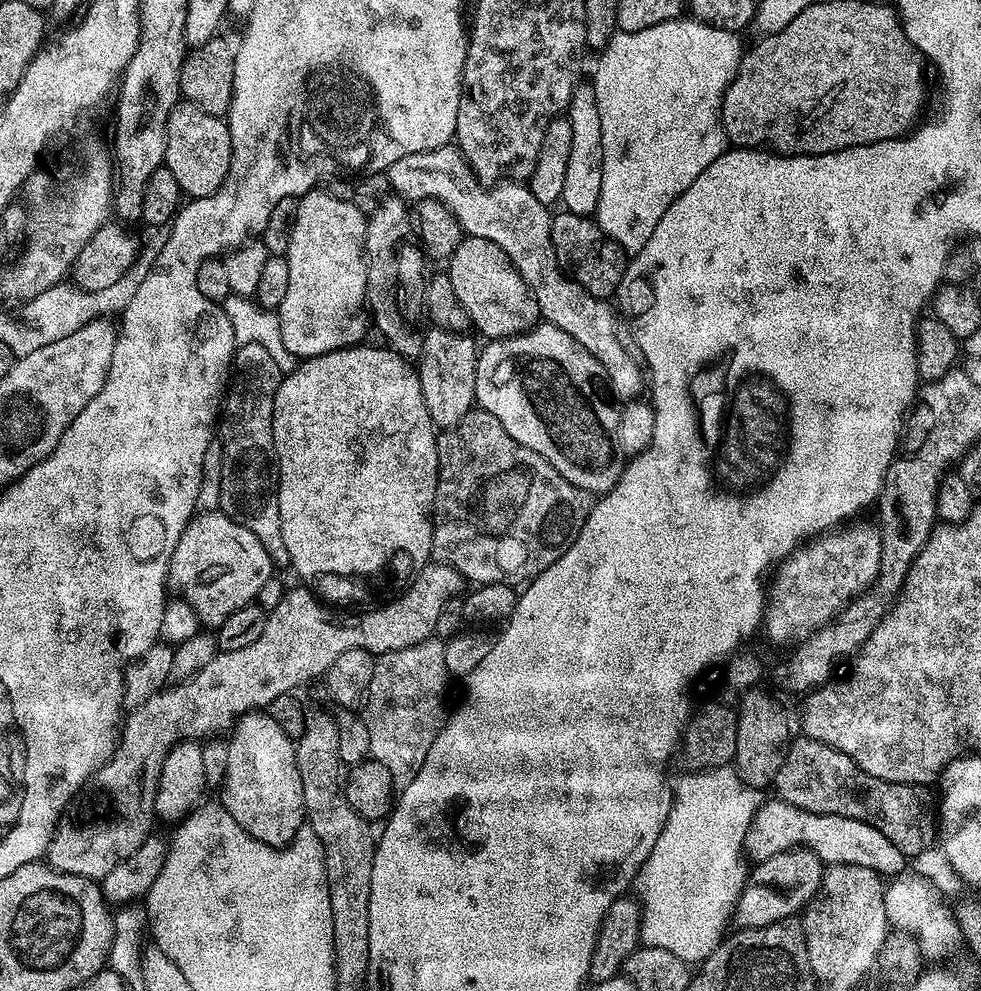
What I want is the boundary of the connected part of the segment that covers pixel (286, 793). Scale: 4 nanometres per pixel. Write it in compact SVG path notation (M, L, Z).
M253 710L241 716L232 734L228 740L230 759L226 761L222 785L225 810L254 838L273 846L291 844L298 830L306 824L302 778L296 765L294 741L264 710Z

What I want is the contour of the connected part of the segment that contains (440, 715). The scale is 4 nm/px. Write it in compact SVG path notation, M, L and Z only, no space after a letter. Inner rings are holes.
M435 638L406 646L406 650L381 652L376 656L372 687L368 689L362 715L370 730L371 759L390 770L393 789L414 782L418 770L422 770L422 762L426 762L426 754L434 746L434 738L444 729L448 683L444 644Z

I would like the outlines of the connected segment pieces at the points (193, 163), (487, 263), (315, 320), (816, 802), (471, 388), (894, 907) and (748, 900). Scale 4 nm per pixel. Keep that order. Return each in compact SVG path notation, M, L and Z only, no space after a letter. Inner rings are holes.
M181 102L172 107L166 122L166 154L164 164L168 166L170 173L174 174L181 193L185 197L212 196L224 184L228 177L230 158L232 157L232 139L227 123L221 117L214 114L206 114L206 110L198 110L198 106L187 102Z
M465 235L454 254L446 261L446 274L450 278L450 286L454 286L454 294L458 294L458 302L466 310L468 319L473 329L484 335L488 340L505 340L507 336L518 336L535 328L541 319L540 307L525 282L522 274L510 262L506 250L486 238Z
M313 190L306 195L299 197L300 205L298 206L298 214L294 218L294 226L290 234L290 242L286 259L290 266L290 287L286 290L286 298L282 298L282 307L278 309L280 317L280 329L282 330L282 342L286 342L286 350L290 350L290 354L297 358L307 358L309 356L321 356L327 352L333 352L339 348L351 348L359 345L360 340L364 336L364 331L370 328L370 316L366 311L366 274L368 273L368 262L364 258L364 235L368 229L368 221L366 213L358 210L358 206L354 206L343 195L331 196L328 192L319 192Z
M803 734L789 743L784 766L780 767L778 774L775 775L772 788L776 790L775 795L779 799L794 807L812 813L854 818L854 820L872 825L880 830L907 858L916 857L924 850L933 847L938 836L938 808L931 789L925 785L886 782L884 779L868 775L848 755Z
M435 326L429 329L423 333L424 345L418 357L422 398L433 425L440 430L452 430L476 404L478 344L471 340L471 335L463 332L447 332Z
M904 874L893 879L884 889L888 923L893 929L910 934L920 944L921 953L932 960L939 956L956 956L965 947L964 936L956 925L951 907L947 908L945 897L938 889L915 874Z
M809 850L778 853L757 863L752 869L747 873L734 913L735 927L740 930L781 924L784 920L799 917L808 903L816 897L820 880L825 873L822 861Z

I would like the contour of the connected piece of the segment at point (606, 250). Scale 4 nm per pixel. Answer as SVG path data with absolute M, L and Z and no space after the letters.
M557 211L552 217L550 238L560 269L582 285L599 300L611 301L620 291L620 283L628 269L629 257L600 229L592 216L579 216L573 212Z

